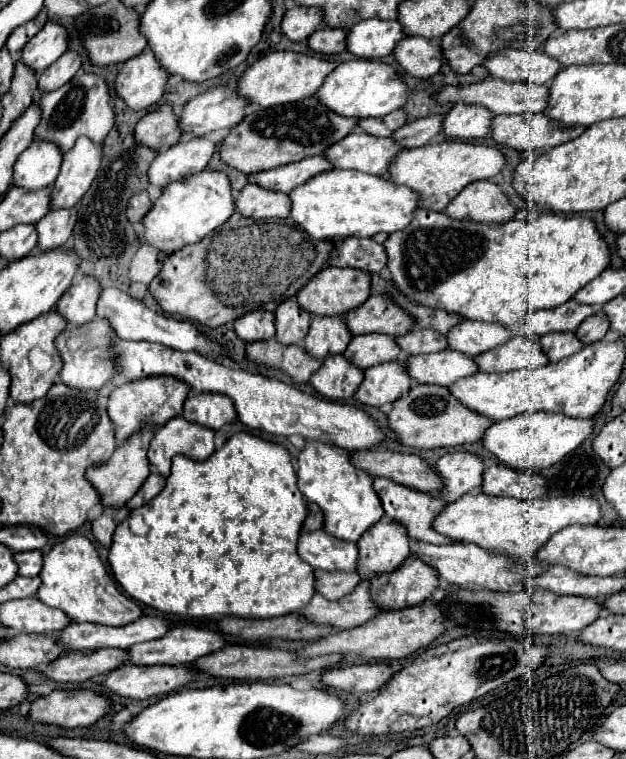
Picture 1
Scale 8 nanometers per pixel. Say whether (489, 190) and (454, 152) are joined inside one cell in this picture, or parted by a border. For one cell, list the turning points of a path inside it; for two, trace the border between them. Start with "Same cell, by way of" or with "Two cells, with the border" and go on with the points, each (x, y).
Two cells, with the border (444, 212), (447, 205), (469, 183), (483, 179), (497, 179)

